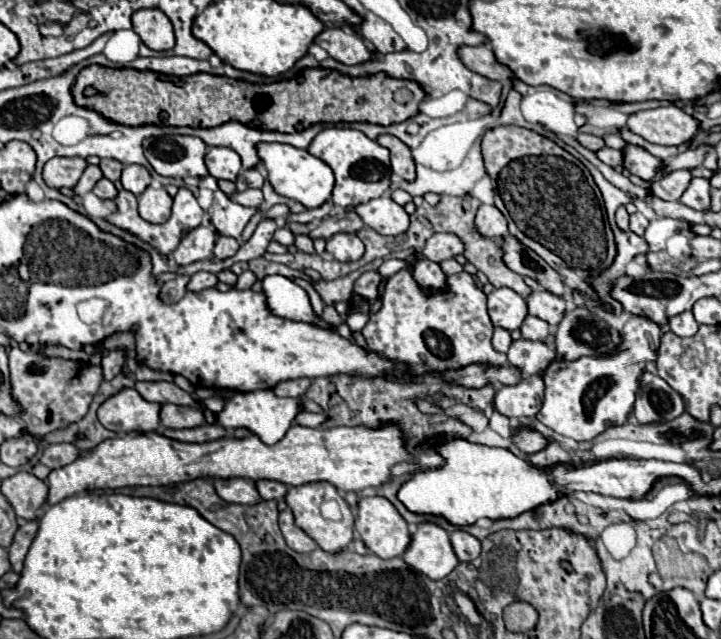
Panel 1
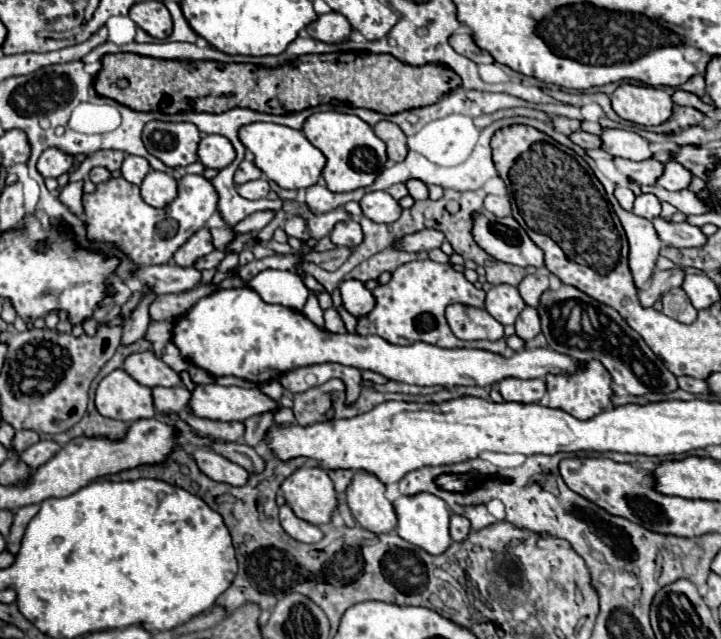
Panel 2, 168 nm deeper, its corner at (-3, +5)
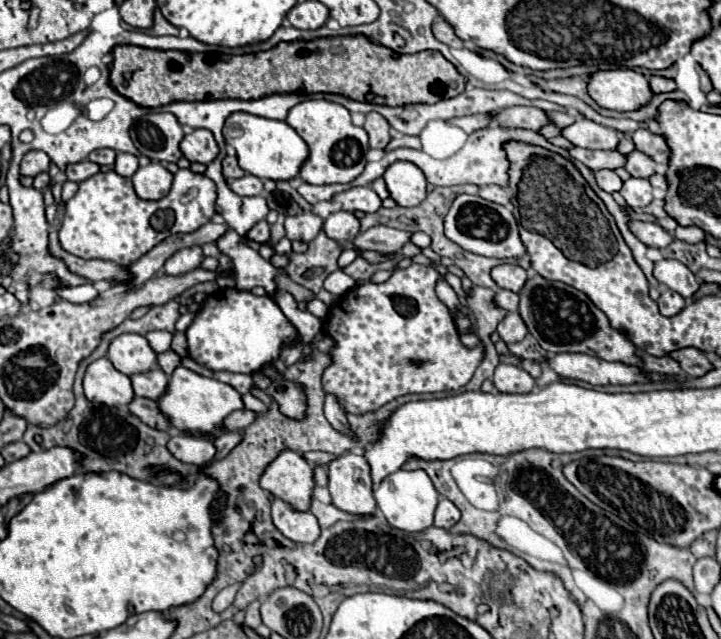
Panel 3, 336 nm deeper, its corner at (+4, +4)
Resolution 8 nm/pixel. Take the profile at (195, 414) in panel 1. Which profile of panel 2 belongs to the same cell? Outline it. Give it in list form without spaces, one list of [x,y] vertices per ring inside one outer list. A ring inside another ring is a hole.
[[[154,386],[152,388],[152,398],[154,398],[154,406],[160,414],[168,414],[168,412],[188,412],[188,400],[190,400],[190,392],[184,386],[172,386],[172,388],[164,388],[164,386]]]

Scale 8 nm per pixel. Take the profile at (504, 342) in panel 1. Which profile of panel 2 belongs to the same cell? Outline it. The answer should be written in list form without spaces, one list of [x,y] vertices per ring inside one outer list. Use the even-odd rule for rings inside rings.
[[[450,304],[446,320],[452,332],[462,340],[498,340],[504,336],[504,326],[482,308]]]

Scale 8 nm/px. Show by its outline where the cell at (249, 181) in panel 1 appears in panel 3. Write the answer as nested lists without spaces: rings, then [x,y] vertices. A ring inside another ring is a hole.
[[[227,155],[227,157],[223,159],[223,175],[225,175],[225,179],[239,179],[239,177],[245,175],[245,171],[243,171],[243,169],[239,167],[239,163],[237,163],[237,157]]]

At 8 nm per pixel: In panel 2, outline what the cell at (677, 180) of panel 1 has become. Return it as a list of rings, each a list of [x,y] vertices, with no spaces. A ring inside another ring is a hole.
[[[614,158],[614,166],[618,168],[618,172],[622,172],[624,176],[640,182],[640,184],[656,184],[658,176],[662,174],[662,162],[648,158],[644,162],[632,162],[626,158]]]

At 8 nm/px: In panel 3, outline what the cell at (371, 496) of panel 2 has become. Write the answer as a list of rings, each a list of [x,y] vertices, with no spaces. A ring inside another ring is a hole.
[[[343,455],[329,463],[329,493],[333,505],[349,515],[369,517],[377,511],[371,469],[361,455]]]

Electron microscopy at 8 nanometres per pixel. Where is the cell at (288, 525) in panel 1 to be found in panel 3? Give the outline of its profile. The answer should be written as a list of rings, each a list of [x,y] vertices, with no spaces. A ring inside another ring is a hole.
[[[281,499],[273,501],[271,515],[273,515],[275,527],[291,541],[313,543],[313,541],[317,541],[317,537],[321,533],[317,519],[309,511],[305,511],[305,513],[295,511]]]

